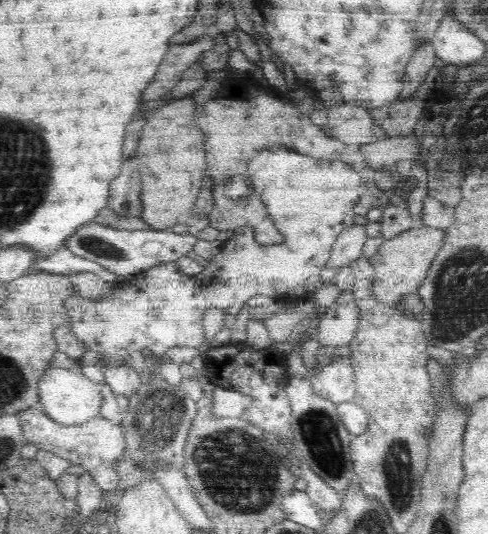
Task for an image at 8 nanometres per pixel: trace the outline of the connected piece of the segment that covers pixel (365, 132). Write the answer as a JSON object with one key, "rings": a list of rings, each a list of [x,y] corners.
{"rings":[[[333,105],[327,107],[324,132],[345,144],[365,145],[375,142],[380,135],[374,125],[371,112],[366,108]]]}

